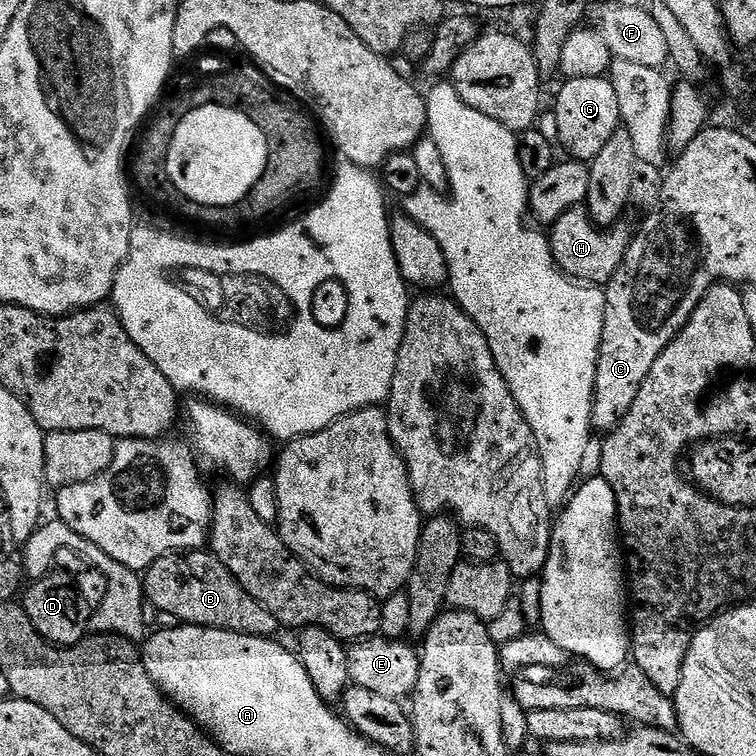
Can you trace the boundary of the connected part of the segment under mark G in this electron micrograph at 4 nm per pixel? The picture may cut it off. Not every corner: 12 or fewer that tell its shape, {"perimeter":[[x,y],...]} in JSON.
{"perimeter":[[603,76],[565,79],[559,147],[591,162],[621,127]]}

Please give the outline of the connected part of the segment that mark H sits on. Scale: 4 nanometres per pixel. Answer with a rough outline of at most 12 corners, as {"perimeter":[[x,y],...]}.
{"perimeter":[[587,207],[547,233],[554,262],[574,281],[608,285],[634,232],[603,229]]}

